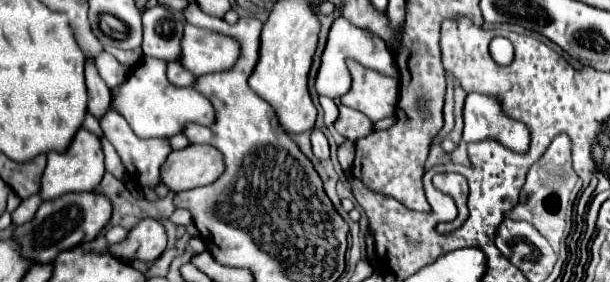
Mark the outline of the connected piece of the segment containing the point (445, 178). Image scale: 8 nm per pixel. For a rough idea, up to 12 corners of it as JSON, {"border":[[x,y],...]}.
{"border":[[440,173],[434,187],[448,193],[458,207],[458,216],[444,233],[463,225],[469,217],[468,181],[460,173]]}

